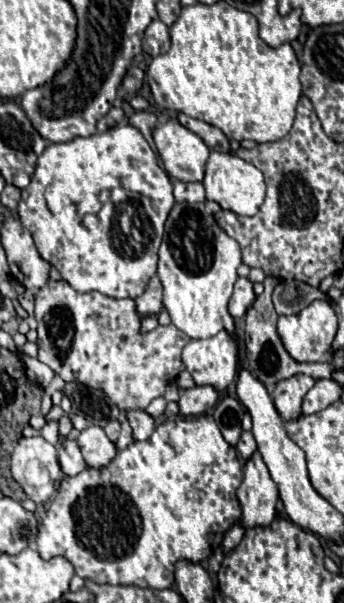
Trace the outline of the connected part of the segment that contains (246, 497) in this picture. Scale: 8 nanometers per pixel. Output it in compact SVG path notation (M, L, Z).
M256 452L244 466L244 480L238 488L238 502L242 508L240 526L242 528L256 528L268 526L276 518L276 500L278 488L260 456Z

